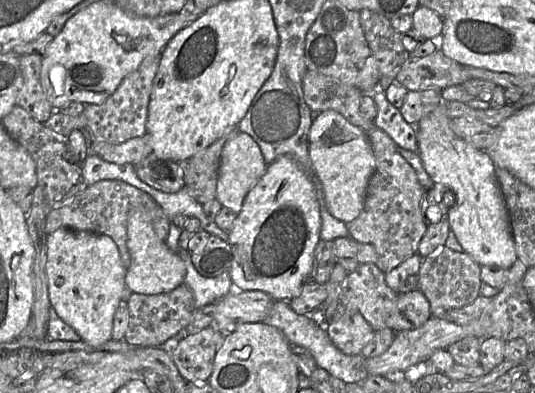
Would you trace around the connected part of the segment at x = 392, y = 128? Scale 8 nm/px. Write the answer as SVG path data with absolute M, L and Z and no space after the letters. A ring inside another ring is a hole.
M381 89L362 93L371 96L377 105L377 116L373 120L375 127L387 133L401 148L416 152L418 150L416 129L407 123L400 110L394 107Z

